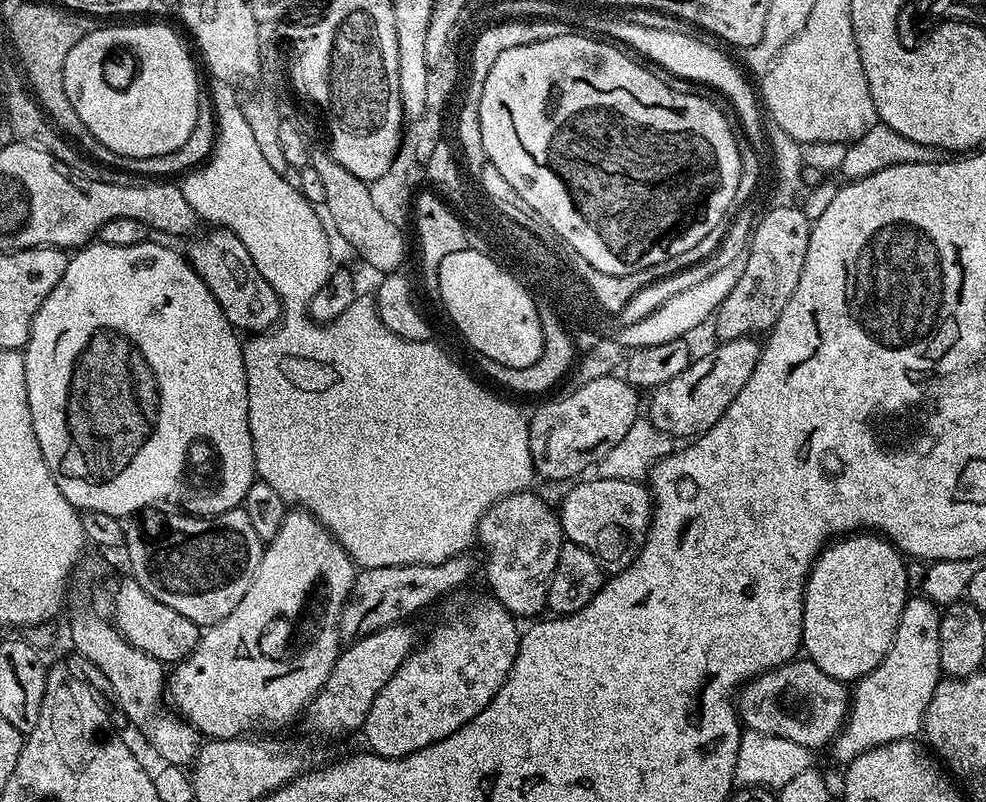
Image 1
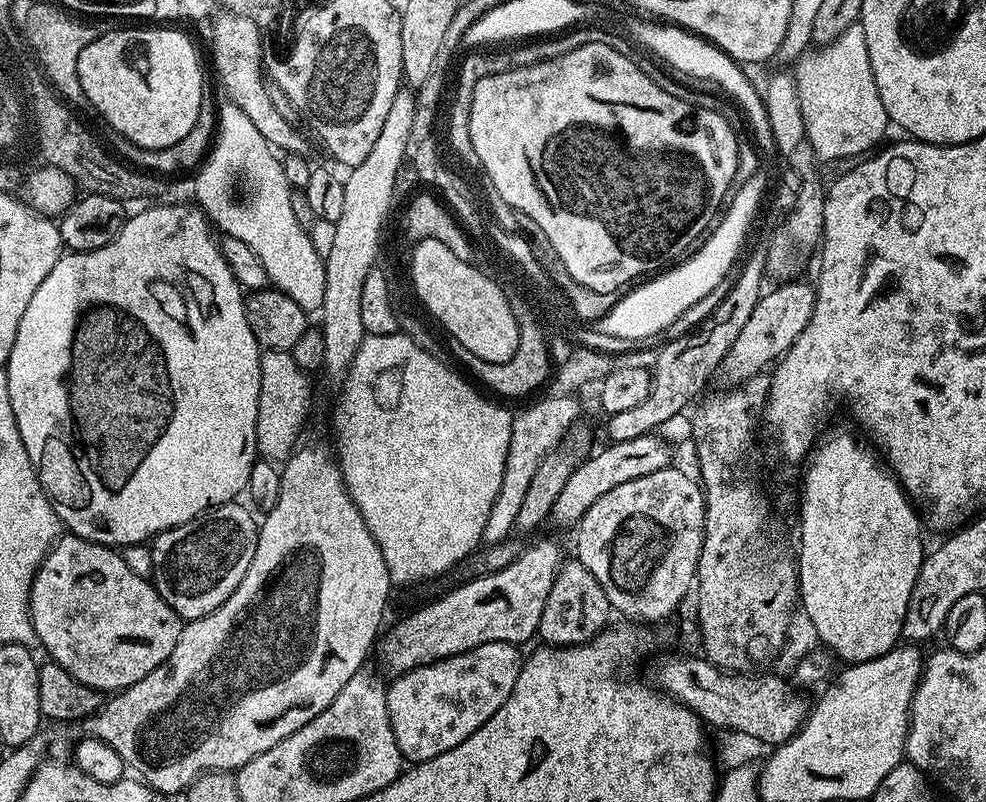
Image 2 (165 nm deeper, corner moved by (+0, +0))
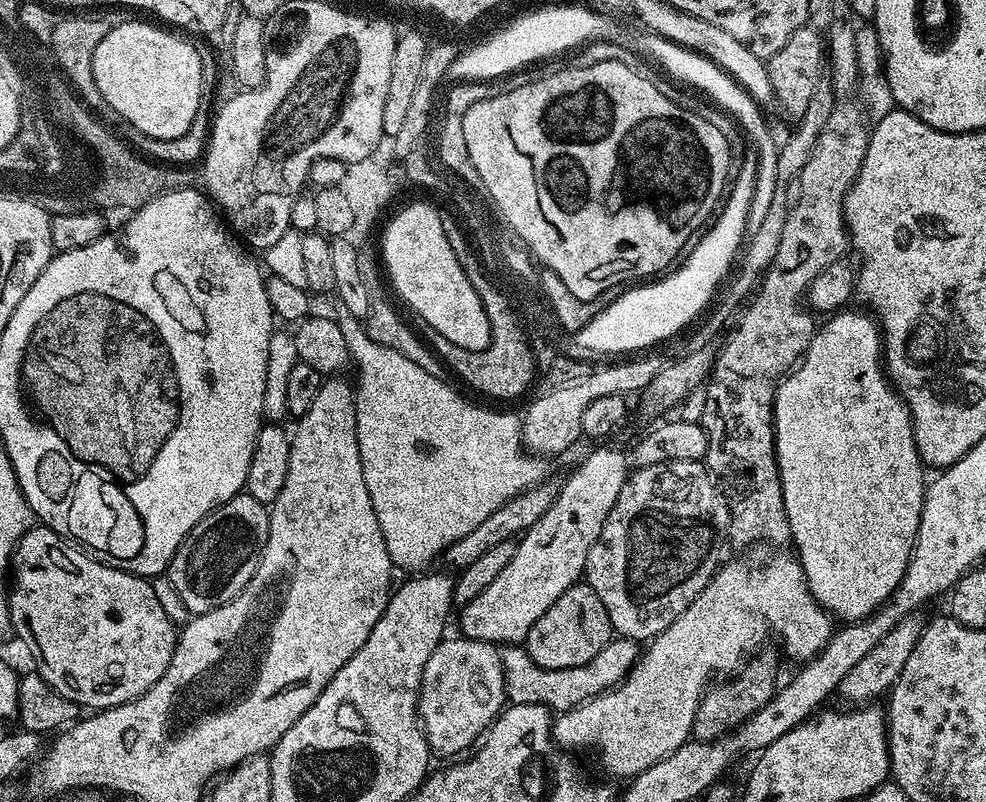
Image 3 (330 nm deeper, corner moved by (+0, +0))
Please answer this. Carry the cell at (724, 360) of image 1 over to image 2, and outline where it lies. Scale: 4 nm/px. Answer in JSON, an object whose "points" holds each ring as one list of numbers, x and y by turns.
{"points":[[797,278,791,282,777,283,773,292,765,291,760,297,754,312,738,333,734,346,730,346,728,357,723,362,725,369,732,368,733,381,739,382,761,375,769,365,779,361,798,338,798,334,806,330,806,322,810,322,810,314,814,314,816,289,811,283,803,284,804,282]]}

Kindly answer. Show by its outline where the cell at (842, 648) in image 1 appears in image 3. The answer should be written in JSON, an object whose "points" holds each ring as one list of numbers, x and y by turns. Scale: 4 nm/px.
{"points":[[840,310,829,315,828,320,819,325,812,337,804,359,780,381,776,391,776,406,773,412,776,422,776,461,782,482,782,498,786,502,786,514,792,531,791,543,798,557,808,588,816,601,837,621,855,622,873,616,894,594,896,587,906,574,912,547,916,544,918,526,922,518,924,493,926,491,926,465,918,454,918,446,912,429,912,415,900,393,892,387,882,359,882,333,879,323,867,311,848,312]]}

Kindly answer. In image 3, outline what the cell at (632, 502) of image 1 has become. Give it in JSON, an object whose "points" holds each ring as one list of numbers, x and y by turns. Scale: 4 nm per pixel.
{"points":[[701,461,658,462,658,466,636,468,622,486,622,494,618,494,618,502,614,502,614,510,610,510,602,526,602,534,598,534,598,542,594,542,584,567,586,582,594,590,594,594,602,598,602,606,606,606,606,614,610,614,613,633,617,637,637,642,650,642,655,636,662,634,662,630,666,630,666,626,670,626,670,622,674,622,674,618,678,618,678,614,682,614,682,610,686,610,686,606,690,606,690,602,694,602,694,598,698,598,698,594,702,594,704,587,712,581,712,575,725,559,724,547,729,547,730,544,728,531,731,525,732,519,728,504,724,500,724,493,720,491,712,473]]}

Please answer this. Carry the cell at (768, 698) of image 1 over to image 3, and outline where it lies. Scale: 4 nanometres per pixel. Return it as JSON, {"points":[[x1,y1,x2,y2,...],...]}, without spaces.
{"points":[[614,638,590,662,582,662,582,666,570,666,566,670,550,670,538,666,534,658,530,658,527,647,508,646,500,653,502,670,504,671,504,694,514,704,541,704,553,713,559,714,574,710,582,702,594,698,598,694,608,692,628,677,642,651,635,640]]}

